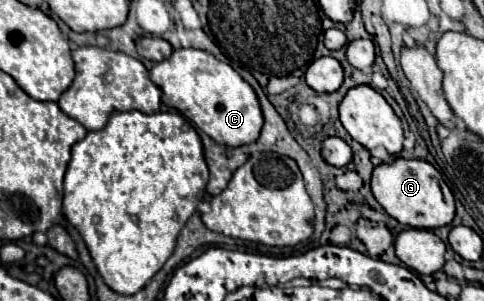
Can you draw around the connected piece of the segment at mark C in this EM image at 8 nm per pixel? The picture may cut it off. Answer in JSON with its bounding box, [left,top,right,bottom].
[151,48,263,148]

